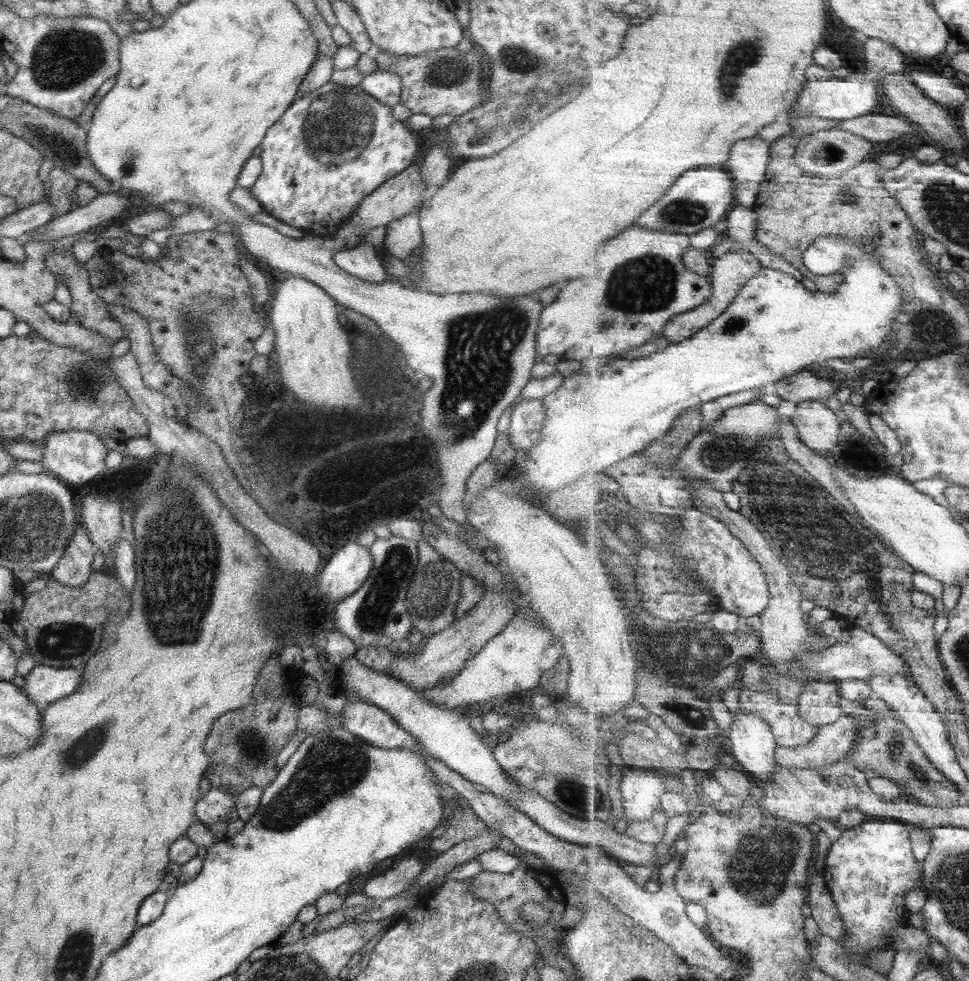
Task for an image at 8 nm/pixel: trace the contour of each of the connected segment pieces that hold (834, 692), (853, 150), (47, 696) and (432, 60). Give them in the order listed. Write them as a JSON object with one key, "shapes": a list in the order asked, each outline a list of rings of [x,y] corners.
{"shapes":[[[[811,680],[800,694],[800,717],[817,727],[837,722],[844,714],[838,683]]],[[[835,127],[804,136],[797,145],[794,158],[796,163],[810,175],[826,179],[839,178],[868,158],[868,154],[872,154],[873,146],[875,144],[872,140]]],[[[34,664],[33,668],[23,676],[25,687],[20,688],[33,704],[53,702],[67,697],[80,685],[81,668],[53,668]]],[[[371,46],[369,51],[378,70],[391,72],[400,78],[399,103],[411,114],[430,117],[451,114],[456,117],[485,101],[481,64],[479,58],[472,53],[473,50],[459,52],[454,47],[440,48],[415,56],[392,56],[375,46]]]]}

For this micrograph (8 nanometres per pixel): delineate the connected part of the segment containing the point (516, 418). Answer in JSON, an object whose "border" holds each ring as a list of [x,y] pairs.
{"border":[[[541,399],[520,400],[511,406],[509,429],[506,430],[513,450],[527,452],[541,437],[545,407]]]}

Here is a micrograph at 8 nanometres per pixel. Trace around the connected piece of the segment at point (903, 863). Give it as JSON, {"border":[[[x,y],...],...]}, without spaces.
{"border":[[[869,818],[853,829],[845,829],[829,849],[822,874],[833,896],[839,914],[845,921],[848,937],[843,942],[854,959],[866,965],[866,954],[890,946],[890,936],[899,927],[909,926],[910,912],[905,908],[905,894],[911,888],[921,888],[923,864],[916,859],[909,834],[909,825],[885,818]]]}

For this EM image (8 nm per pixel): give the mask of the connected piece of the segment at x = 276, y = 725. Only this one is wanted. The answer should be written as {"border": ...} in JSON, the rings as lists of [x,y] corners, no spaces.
{"border":[[[277,657],[263,663],[257,673],[249,704],[235,710],[224,712],[213,720],[207,731],[203,748],[209,758],[204,777],[209,787],[225,789],[237,797],[249,788],[263,790],[276,776],[275,756],[279,754],[288,738],[295,734],[299,705],[286,699],[282,691],[284,669]]]}

